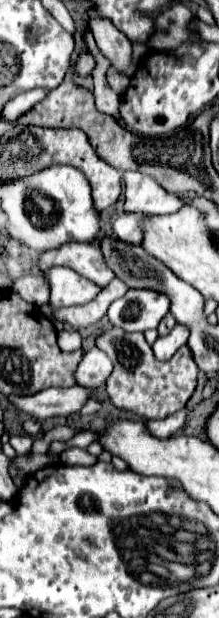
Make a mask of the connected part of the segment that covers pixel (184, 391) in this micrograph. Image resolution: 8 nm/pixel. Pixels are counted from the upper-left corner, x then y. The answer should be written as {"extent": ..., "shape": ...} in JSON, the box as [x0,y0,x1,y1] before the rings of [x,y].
{"extent":[96,326,198,420],"shape":[[[116,326],[104,330],[96,338],[96,346],[104,350],[114,364],[114,370],[106,382],[106,390],[112,406],[120,410],[134,412],[142,418],[162,420],[174,414],[176,410],[184,408],[184,404],[188,402],[188,398],[196,388],[198,366],[194,364],[188,346],[182,346],[168,362],[158,362],[154,358],[152,348],[144,340],[144,334],[136,334],[136,332],[128,334],[126,330],[116,330]]]}

